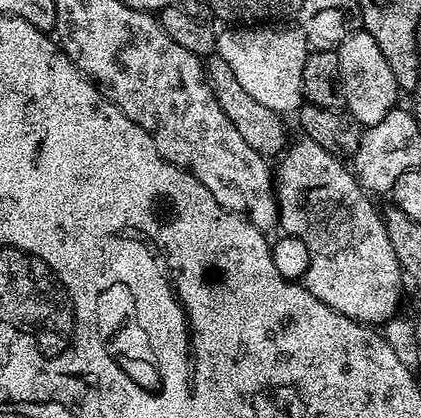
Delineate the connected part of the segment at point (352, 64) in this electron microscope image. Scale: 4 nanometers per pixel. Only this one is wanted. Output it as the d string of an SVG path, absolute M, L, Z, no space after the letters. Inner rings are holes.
M358 28L341 41L336 52L345 93L344 109L362 128L379 124L379 120L383 120L398 105L399 87L379 44L375 44L375 36L371 36L364 28Z

